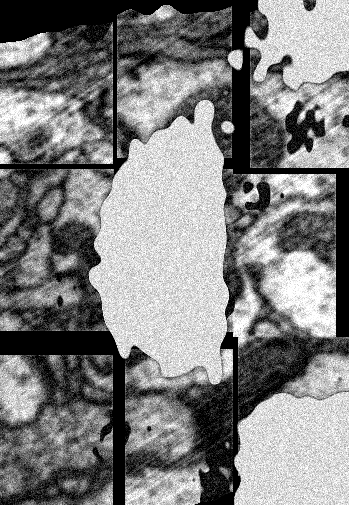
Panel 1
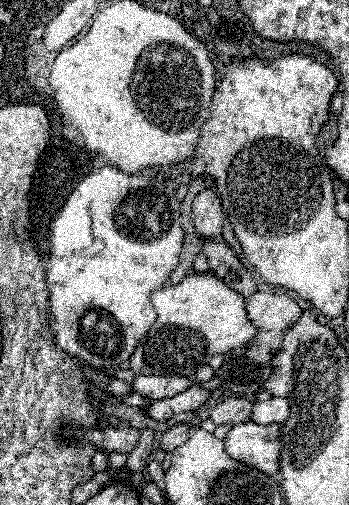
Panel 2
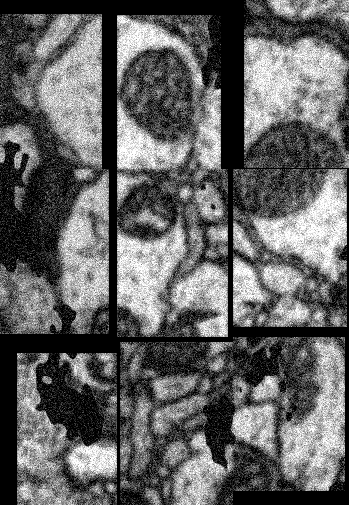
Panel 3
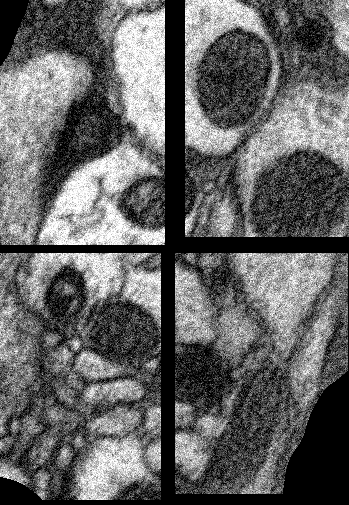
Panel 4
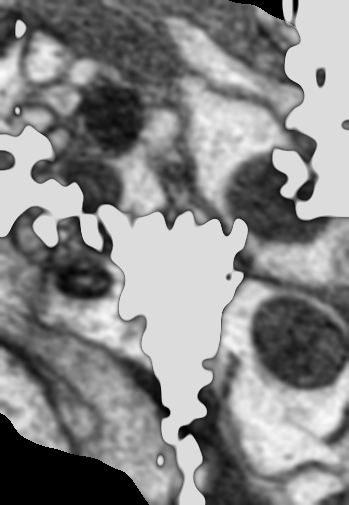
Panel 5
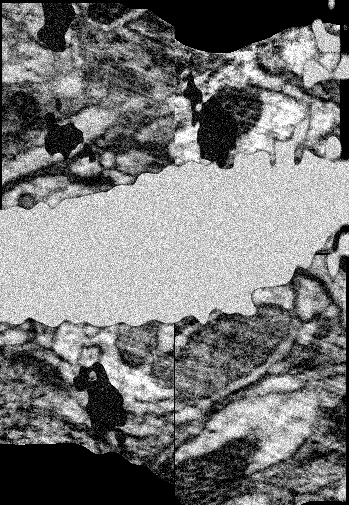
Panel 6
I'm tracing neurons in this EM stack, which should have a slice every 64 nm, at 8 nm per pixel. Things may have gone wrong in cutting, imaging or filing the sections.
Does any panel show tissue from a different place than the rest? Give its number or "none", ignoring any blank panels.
6

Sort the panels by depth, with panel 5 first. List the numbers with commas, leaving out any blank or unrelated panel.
5, 4, 2, 3, 1

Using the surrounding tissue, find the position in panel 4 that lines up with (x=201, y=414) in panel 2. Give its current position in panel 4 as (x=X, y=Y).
(x=136, y=410)

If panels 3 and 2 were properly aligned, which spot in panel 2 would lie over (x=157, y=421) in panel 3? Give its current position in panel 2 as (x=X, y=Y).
(x=159, y=411)

